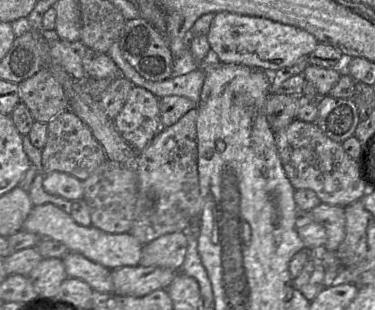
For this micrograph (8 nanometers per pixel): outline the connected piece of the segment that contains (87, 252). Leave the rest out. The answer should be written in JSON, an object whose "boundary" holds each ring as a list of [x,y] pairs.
{"boundary":[[[53,204],[33,206],[23,223],[23,230],[35,233],[41,238],[51,238],[65,244],[71,252],[114,270],[125,266],[139,265],[143,245],[130,233],[108,233],[94,226],[78,224],[70,214]]]}

